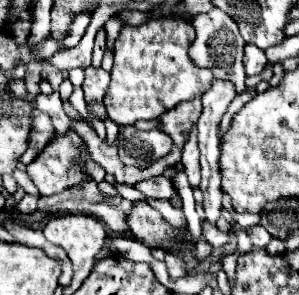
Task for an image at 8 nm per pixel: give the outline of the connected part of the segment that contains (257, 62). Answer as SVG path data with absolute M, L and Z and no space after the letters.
M246 44L244 48L244 68L246 68L246 76L254 76L254 74L260 74L264 70L264 64L266 64L266 56L260 48L252 46L252 44Z

